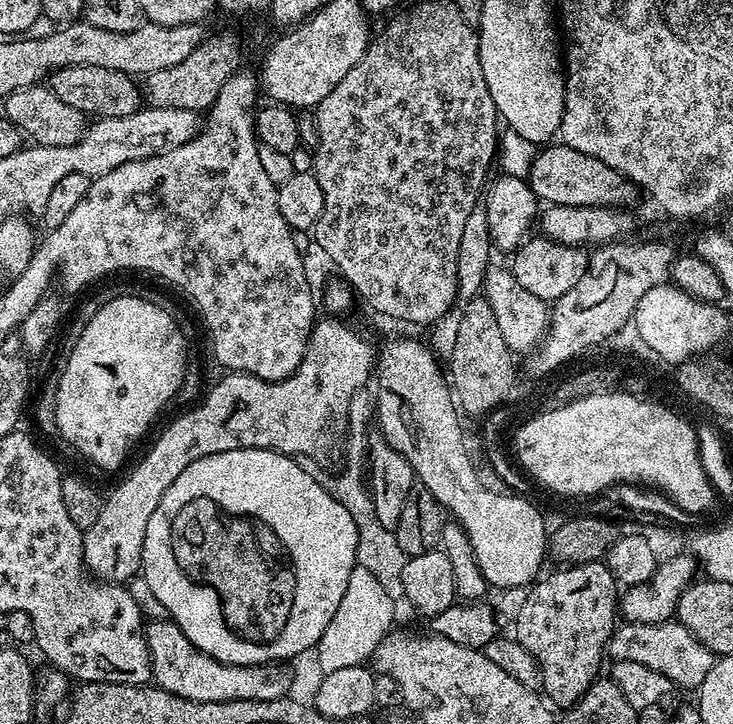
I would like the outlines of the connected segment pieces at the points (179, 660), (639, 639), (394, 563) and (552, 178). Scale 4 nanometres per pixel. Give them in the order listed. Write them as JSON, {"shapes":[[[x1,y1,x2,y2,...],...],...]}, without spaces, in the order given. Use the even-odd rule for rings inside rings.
{"shapes":[[[172,619,153,620,144,629,152,663,155,687,164,688,178,698,202,702,227,700,282,700,292,688,292,672,284,662,271,664,223,664,210,654,199,652]],[[675,618,661,624,621,623,609,638,606,652,613,661,642,662,642,666,650,666,650,670,666,674,677,689,699,689,714,663,713,652,702,646,702,642,698,642,698,638,694,638,694,634,690,634,690,630]],[[344,472,333,484,330,484,330,491,334,499,342,502,342,506,346,506,350,518,354,518,354,526,358,526,357,565,370,570,370,574,374,574,374,578,378,578,378,582,386,590,386,594,390,594,392,600,403,601,402,570,406,557,402,546,398,546,395,531,382,526,382,522,378,522,378,514,374,514,372,493,366,487,362,476,356,472]],[[552,142,541,147,526,179,534,190,537,201,548,206,602,206,628,210,633,207,631,204,635,202,636,192,638,193,637,185,618,174,618,170,606,166,606,162,598,162,598,158,590,158,590,154,574,150,563,142]]]}

